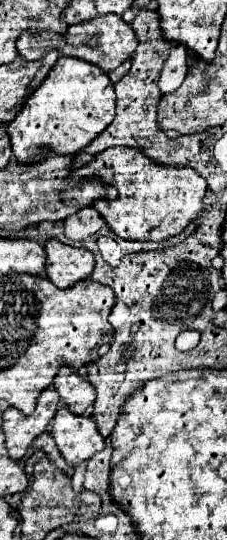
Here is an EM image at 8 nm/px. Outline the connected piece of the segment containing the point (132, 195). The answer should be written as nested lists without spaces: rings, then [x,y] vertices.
[[[123,146],[109,148],[73,174],[77,180],[89,176],[97,176],[119,190],[115,200],[97,200],[95,208],[109,228],[123,240],[163,242],[183,232],[185,226],[205,210],[203,200],[207,196],[207,182],[203,176],[189,166],[161,166],[151,158],[145,158],[141,150]]]

